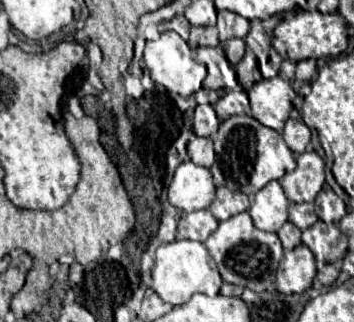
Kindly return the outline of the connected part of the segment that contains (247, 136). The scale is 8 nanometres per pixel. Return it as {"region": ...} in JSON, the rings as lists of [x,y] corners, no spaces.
{"region":[[[233,115],[219,125],[215,137],[217,163],[211,167],[215,185],[225,185],[225,179],[233,185],[231,191],[241,191],[245,195],[257,193],[273,179],[281,179],[285,173],[296,167],[295,155],[283,141],[281,133],[261,125],[249,115]]]}

